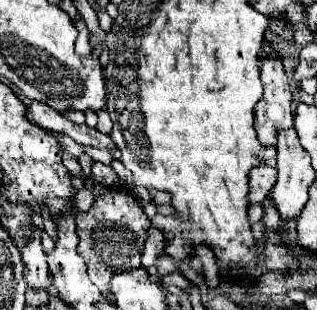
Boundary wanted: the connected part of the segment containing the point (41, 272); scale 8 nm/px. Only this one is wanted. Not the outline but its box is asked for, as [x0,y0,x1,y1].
[21,231,51,293]

